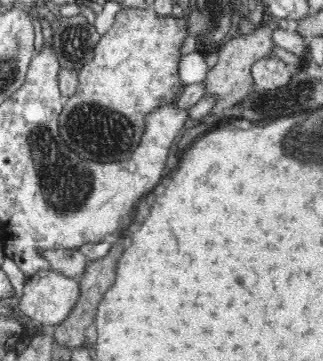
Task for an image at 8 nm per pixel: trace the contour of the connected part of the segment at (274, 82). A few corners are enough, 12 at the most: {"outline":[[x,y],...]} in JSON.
{"outline":[[278,56],[251,67],[256,90],[284,87],[294,74]]}

